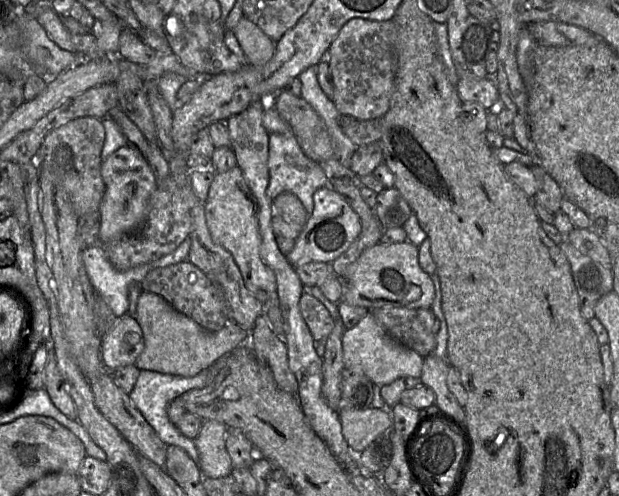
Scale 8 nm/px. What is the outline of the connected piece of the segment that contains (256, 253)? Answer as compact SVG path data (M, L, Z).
M238 166L223 173L215 173L203 205L206 223L213 240L230 252L240 270L246 288L263 303L265 308L267 305L276 303L276 277L261 255L258 201Z

